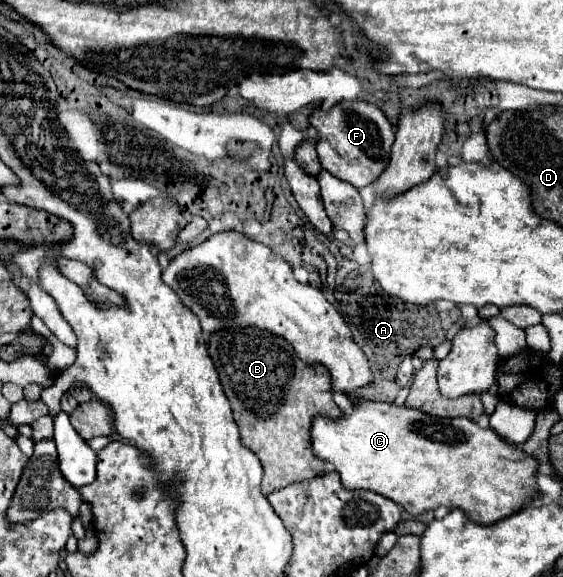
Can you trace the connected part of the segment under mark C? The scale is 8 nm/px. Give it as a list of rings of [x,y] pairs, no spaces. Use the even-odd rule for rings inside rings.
[[[356,399],[352,413],[342,413],[338,419],[316,415],[310,427],[310,439],[314,455],[324,463],[334,465],[334,471],[340,473],[346,489],[368,489],[380,493],[404,507],[410,515],[420,515],[444,505],[448,509],[466,511],[478,523],[494,523],[516,513],[528,497],[538,491],[534,483],[538,467],[536,459],[526,455],[520,447],[502,443],[490,427],[480,427],[476,421],[466,417],[442,419],[406,405]]]

